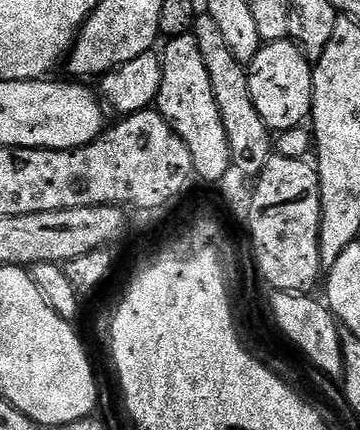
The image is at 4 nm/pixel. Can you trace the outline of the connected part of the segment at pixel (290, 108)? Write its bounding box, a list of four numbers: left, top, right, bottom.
[248,42,314,132]

